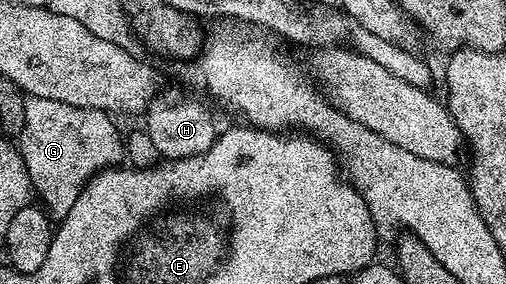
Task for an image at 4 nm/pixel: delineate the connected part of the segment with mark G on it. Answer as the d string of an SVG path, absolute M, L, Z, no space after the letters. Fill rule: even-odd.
M72 108L65 110L54 110L58 112L54 112L51 114L50 118L52 122L38 122L38 118L34 115L34 112L28 112L25 116L25 124L24 130L21 135L18 137L18 149L22 155L22 160L25 163L25 168L29 172L30 185L31 189L35 192L35 195L40 196L40 201L43 204L43 207L47 210L47 213L55 220L60 222L64 217L67 216L68 211L72 210L72 206L75 205L76 198L82 193L83 188L85 187L87 181L91 179L91 177L101 171L103 168L108 168L114 165L117 165L119 161L123 159L124 156L124 136L123 133L120 134L117 126L114 124L113 120L115 120L109 113L96 111L94 109L87 108Z

